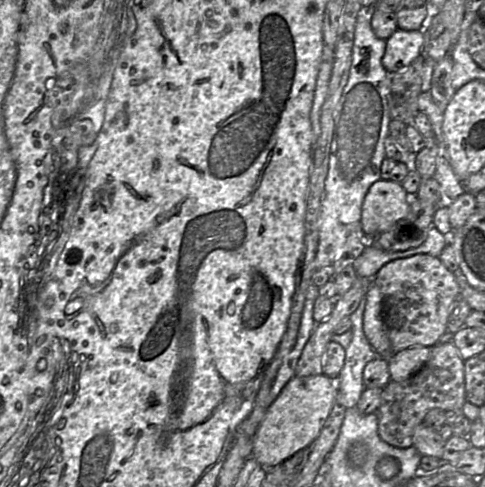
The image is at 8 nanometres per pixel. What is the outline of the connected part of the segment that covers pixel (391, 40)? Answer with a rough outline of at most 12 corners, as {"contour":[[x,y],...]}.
{"contour":[[397,29],[382,59],[389,73],[409,66],[423,52],[419,30]]}

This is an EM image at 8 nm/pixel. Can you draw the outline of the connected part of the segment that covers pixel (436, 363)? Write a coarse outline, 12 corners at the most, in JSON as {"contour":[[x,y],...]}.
{"contour":[[452,341],[431,348],[410,378],[390,381],[379,435],[413,446],[432,409],[466,402],[464,360]]}

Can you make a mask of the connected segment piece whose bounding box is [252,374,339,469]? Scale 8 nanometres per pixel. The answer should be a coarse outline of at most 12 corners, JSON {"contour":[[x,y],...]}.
{"contour":[[294,376],[266,411],[252,457],[275,468],[309,446],[338,392]]}

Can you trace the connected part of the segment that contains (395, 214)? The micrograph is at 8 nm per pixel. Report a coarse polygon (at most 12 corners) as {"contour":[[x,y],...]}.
{"contour":[[392,180],[368,190],[367,236],[387,232],[410,211],[411,195]]}

